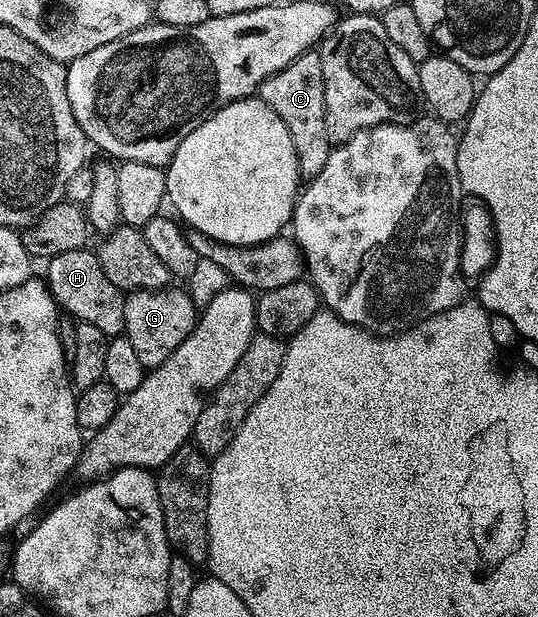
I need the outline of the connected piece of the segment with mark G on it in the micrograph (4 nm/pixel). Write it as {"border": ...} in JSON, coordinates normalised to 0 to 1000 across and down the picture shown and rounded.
{"border":[[[251,470],[232,478],[229,543],[243,553],[243,559],[251,559],[251,572],[273,598],[303,592],[303,585],[310,585],[310,579],[340,559],[366,524],[370,499],[359,491],[349,470],[318,470]]]}

